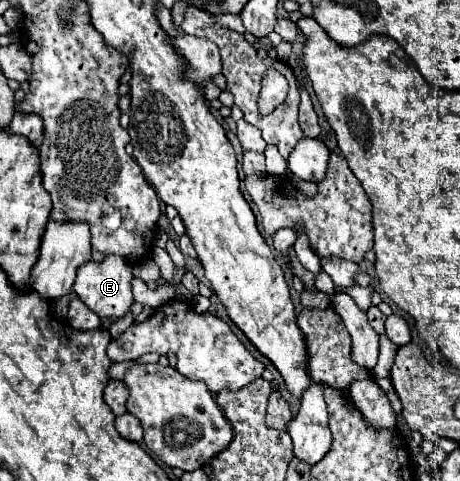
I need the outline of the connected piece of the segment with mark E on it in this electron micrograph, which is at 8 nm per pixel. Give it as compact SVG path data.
M105 256L101 262L87 262L77 268L73 292L79 296L79 300L91 308L99 318L121 318L133 304L131 294L131 262L123 256Z

